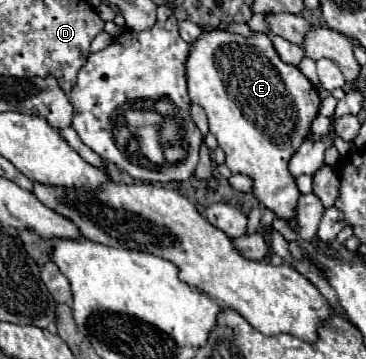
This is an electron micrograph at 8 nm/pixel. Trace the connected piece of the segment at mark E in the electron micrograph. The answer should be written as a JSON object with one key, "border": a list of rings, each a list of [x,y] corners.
{"border":[[[212,31],[200,35],[192,45],[186,57],[186,81],[192,103],[204,107],[210,123],[210,131],[216,135],[218,145],[226,153],[226,165],[232,173],[244,173],[254,179],[254,195],[260,205],[272,209],[278,217],[294,225],[294,207],[300,197],[292,175],[286,165],[290,155],[304,143],[310,123],[318,113],[320,97],[316,87],[298,71],[298,67],[284,63],[270,37],[266,33],[252,33],[250,37]]]}

